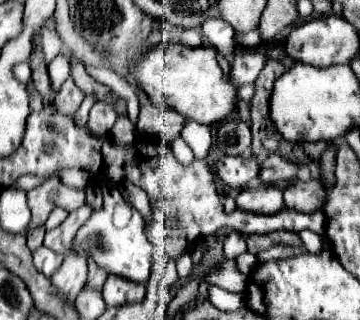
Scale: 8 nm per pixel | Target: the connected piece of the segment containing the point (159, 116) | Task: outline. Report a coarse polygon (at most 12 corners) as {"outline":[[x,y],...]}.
{"outline":[[152,101],[140,107],[136,129],[172,143],[184,117]]}

